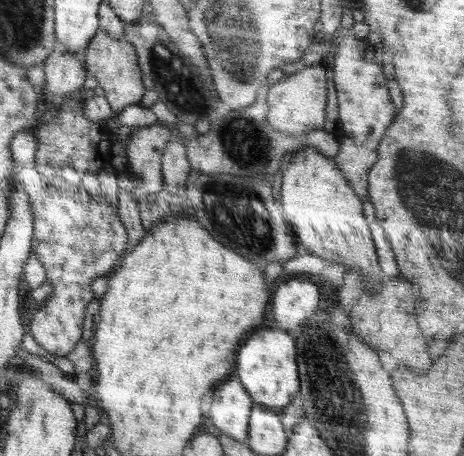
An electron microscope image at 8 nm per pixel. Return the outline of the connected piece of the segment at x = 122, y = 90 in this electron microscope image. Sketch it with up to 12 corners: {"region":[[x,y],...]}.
{"region":[[98,31],[82,59],[116,113],[146,89],[130,42]]}

